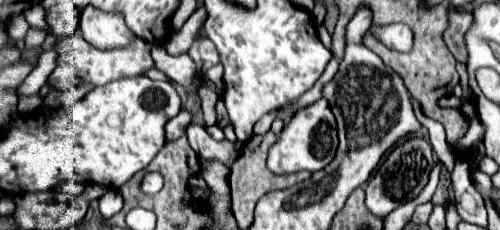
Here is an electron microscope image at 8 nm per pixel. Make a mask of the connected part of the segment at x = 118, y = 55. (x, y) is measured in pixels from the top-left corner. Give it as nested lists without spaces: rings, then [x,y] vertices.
[[[71,35],[71,37],[63,39],[55,47],[55,51],[59,53],[57,67],[49,77],[49,83],[55,89],[71,89],[71,87],[77,87],[79,83],[85,83],[85,81],[101,87],[101,85],[107,85],[109,81],[115,81],[115,79],[121,79],[121,77],[143,75],[143,71],[153,67],[153,59],[149,55],[151,45],[141,41],[141,39],[135,39],[133,45],[127,45],[125,49],[107,49],[105,51],[105,49],[97,49],[97,47],[89,45],[79,35]]]

